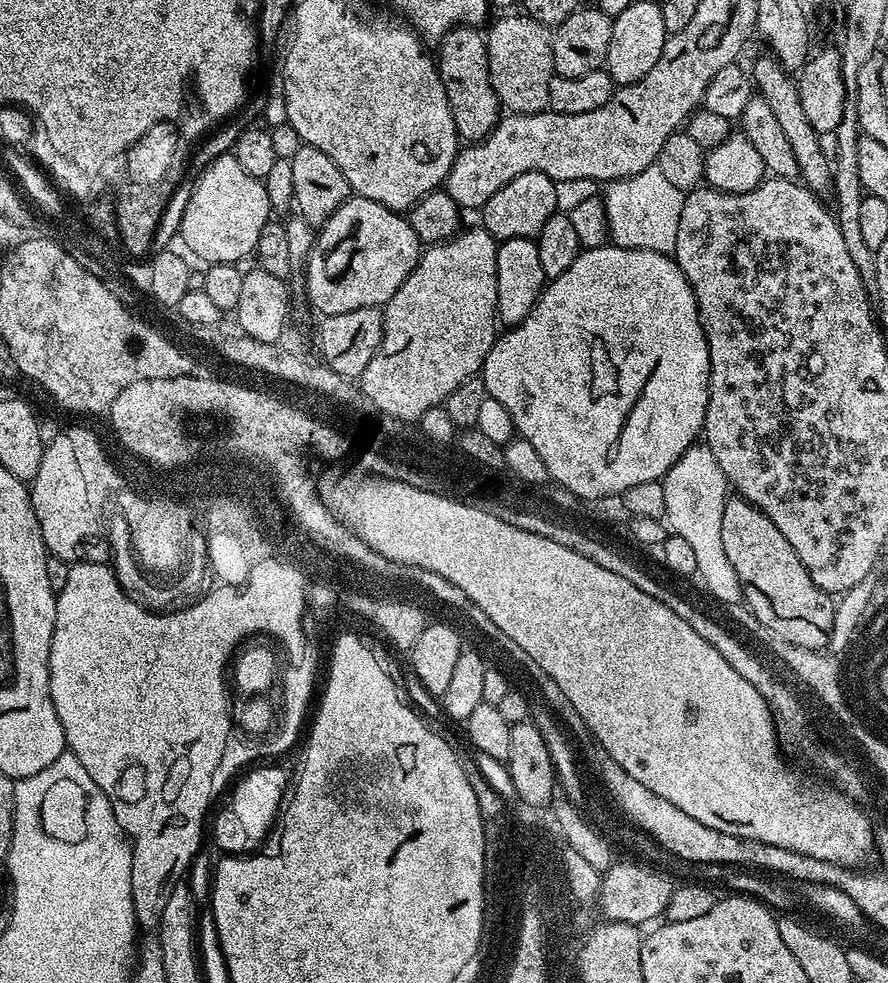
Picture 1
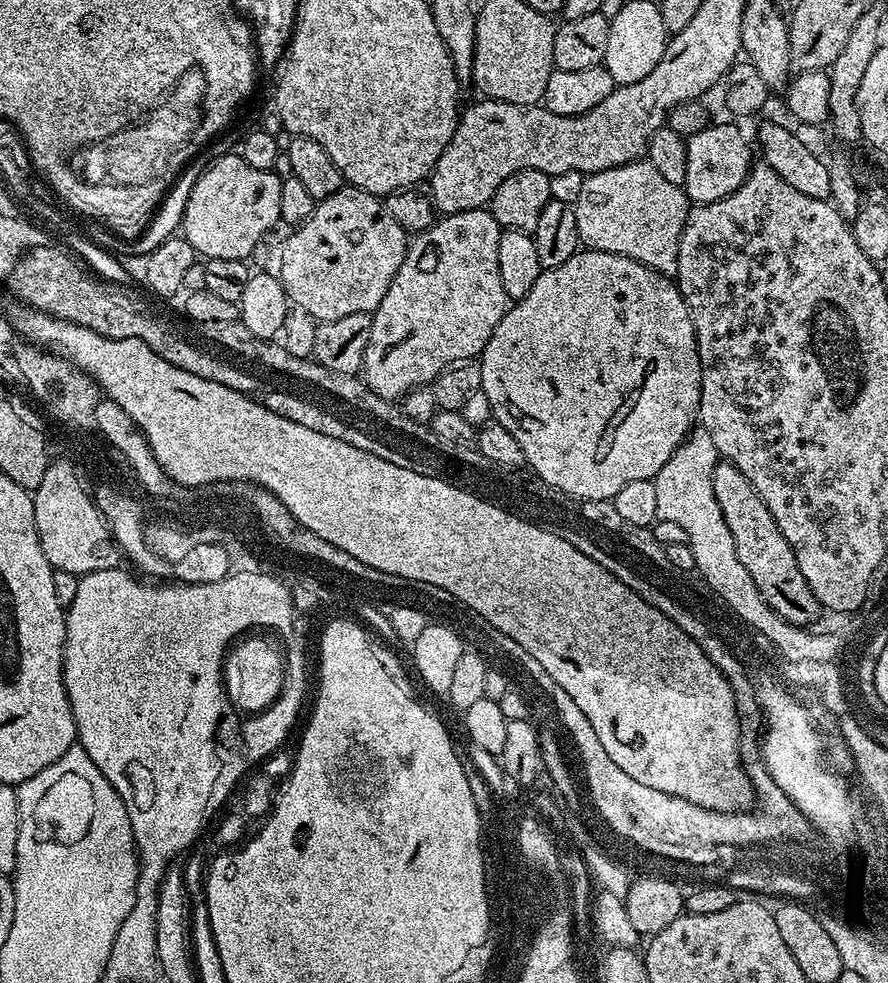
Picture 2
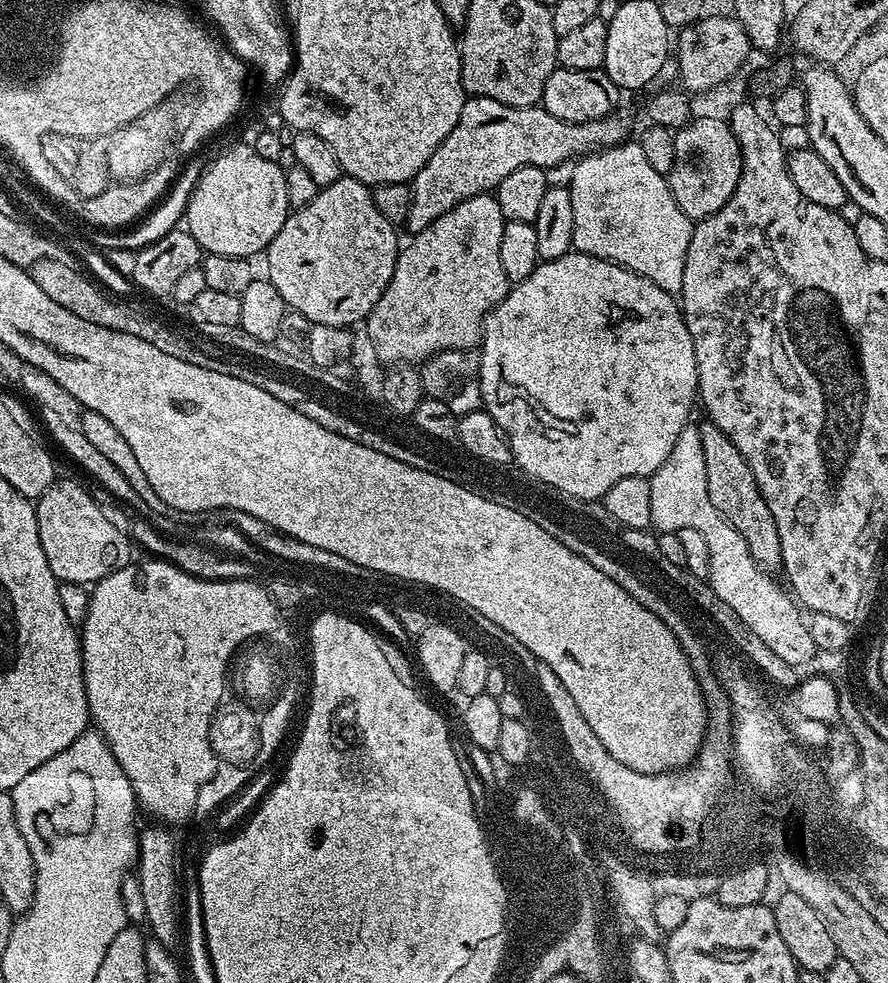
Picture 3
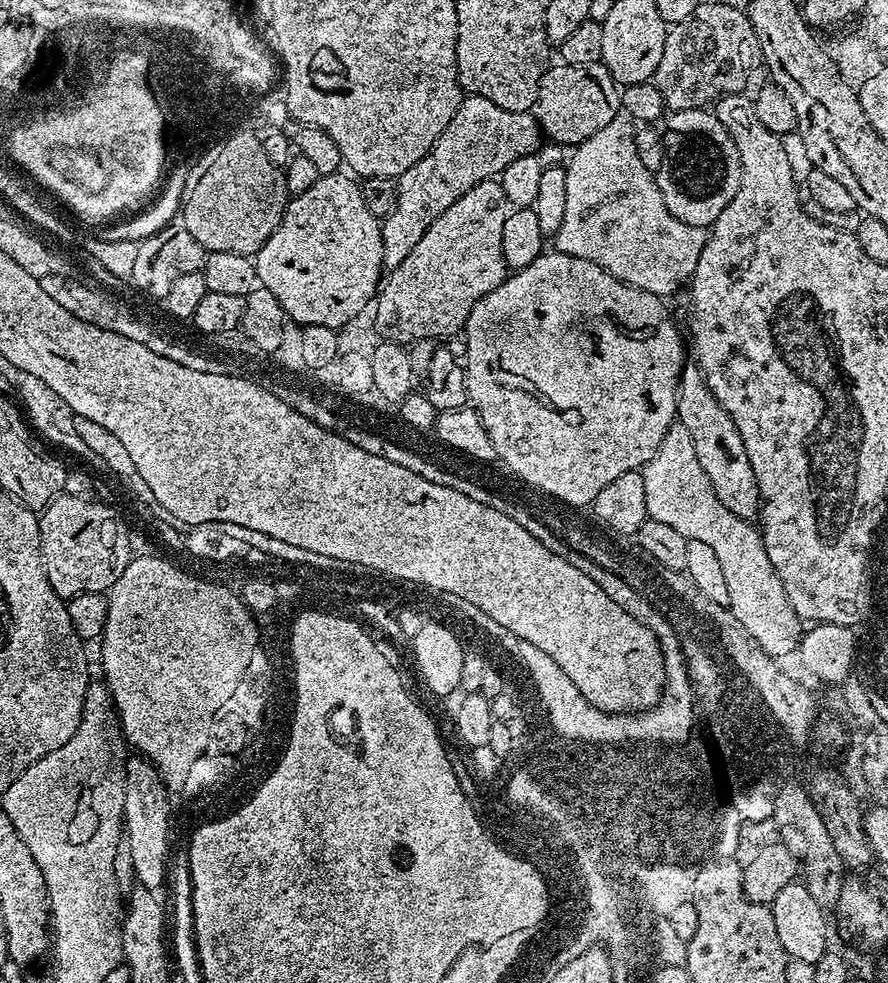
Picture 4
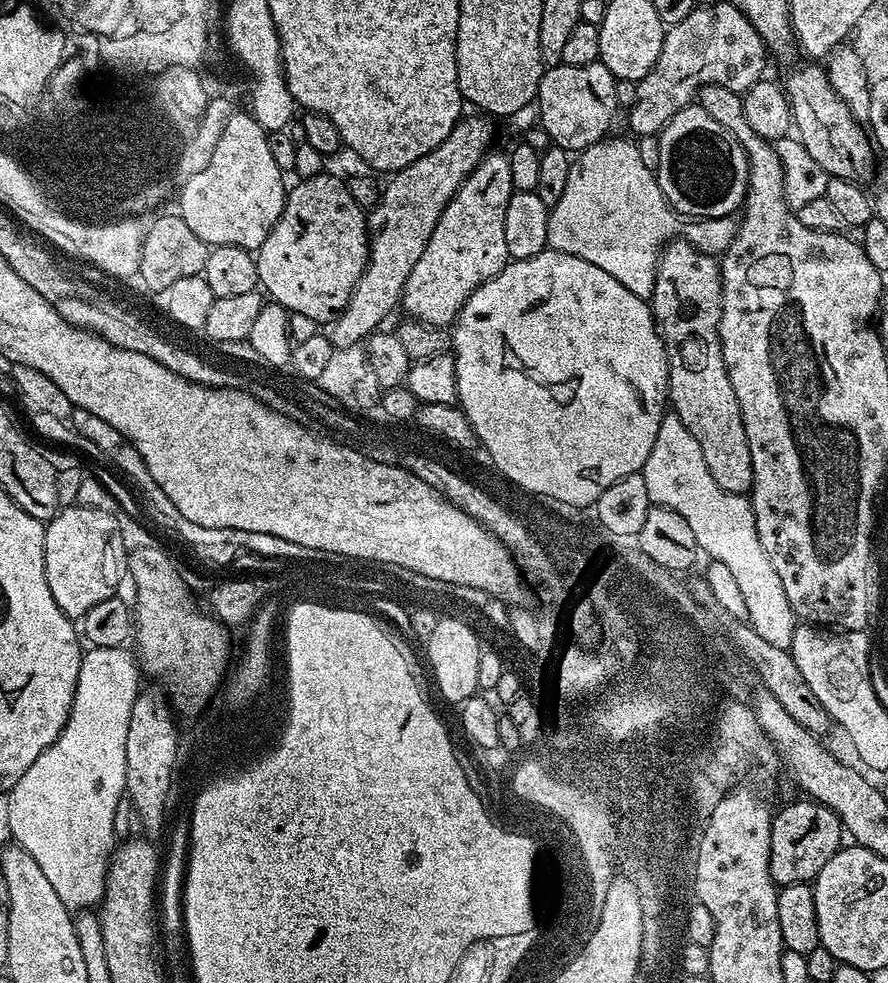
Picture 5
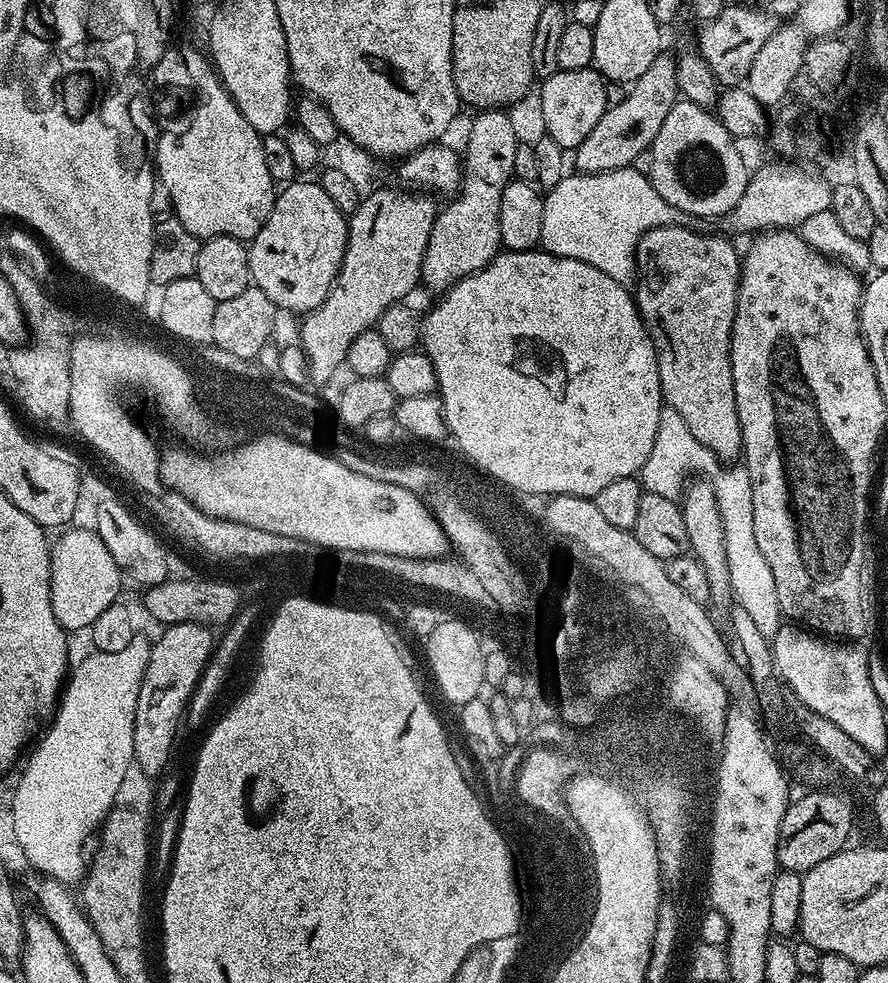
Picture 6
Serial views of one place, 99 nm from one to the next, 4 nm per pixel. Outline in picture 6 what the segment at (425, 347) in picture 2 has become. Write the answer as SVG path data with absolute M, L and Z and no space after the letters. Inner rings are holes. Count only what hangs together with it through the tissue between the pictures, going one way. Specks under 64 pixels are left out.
M480 110L472 120L472 129L468 132L468 145L462 148L462 179L458 195L448 205L436 213L436 221L430 230L426 254L422 262L420 278L423 287L428 287L435 294L443 294L453 288L461 278L469 276L487 266L501 251L500 231L498 230L498 206L502 190L506 190L508 181L513 179L514 150L518 143L516 128L512 125L509 113L504 110Z

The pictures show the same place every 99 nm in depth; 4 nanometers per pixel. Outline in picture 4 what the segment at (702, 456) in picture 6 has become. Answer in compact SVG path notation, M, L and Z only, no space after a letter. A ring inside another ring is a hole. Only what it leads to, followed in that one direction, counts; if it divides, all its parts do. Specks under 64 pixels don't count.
M673 422L670 430L660 443L660 449L650 457L642 469L646 482L646 510L649 520L657 520L674 526L678 534L682 534L688 541L697 540L707 542L714 549L722 562L725 573L726 586L730 590L730 608L735 616L758 642L762 650L775 658L783 658L791 652L797 651L802 635L802 621L797 616L794 606L790 606L790 598L786 598L786 590L782 590L782 582L778 574L774 574L774 566L770 566L770 558L766 558L766 546L761 529L755 523L739 520L722 502L718 502L718 494L710 486L710 478L706 478L706 470L702 470L702 462L698 462L698 454L694 454L694 438L686 431L686 426Z

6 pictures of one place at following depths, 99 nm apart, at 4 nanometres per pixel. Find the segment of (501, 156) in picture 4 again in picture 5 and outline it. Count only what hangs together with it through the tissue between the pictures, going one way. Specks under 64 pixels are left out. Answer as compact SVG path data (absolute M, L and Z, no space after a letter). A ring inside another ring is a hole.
M484 114L472 115L476 116L465 115L460 119L454 130L450 130L450 134L437 148L430 150L430 154L395 173L389 179L392 181L383 185L380 200L366 216L368 247L364 266L344 307L326 324L326 335L333 349L354 347L367 341L403 301L406 278L410 278L410 270L414 270L418 258L422 258L422 250L426 250L426 242L434 226L438 226L442 210L446 210L462 182L493 147L493 121Z

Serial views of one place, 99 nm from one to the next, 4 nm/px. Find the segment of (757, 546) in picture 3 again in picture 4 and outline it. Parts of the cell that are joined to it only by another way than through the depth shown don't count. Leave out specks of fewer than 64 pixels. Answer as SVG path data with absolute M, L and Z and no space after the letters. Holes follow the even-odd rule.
M692 362L685 363L680 375L680 389L676 392L676 420L686 426L690 438L694 438L694 454L698 454L702 470L706 470L706 478L710 478L710 486L714 494L718 494L718 502L722 502L722 506L726 506L726 510L730 510L730 514L739 520L755 521L760 514L760 491L742 434L738 434L734 418L722 410L703 371Z

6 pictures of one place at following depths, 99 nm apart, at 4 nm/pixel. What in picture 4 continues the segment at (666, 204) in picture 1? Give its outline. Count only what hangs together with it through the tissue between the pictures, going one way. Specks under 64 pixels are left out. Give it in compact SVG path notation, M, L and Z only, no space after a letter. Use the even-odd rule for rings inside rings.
M617 118L571 149L566 160L566 214L562 226L558 226L554 248L574 258L586 258L586 262L602 266L602 270L614 278L638 290L646 290L646 294L669 298L679 284L687 285L691 281L708 234L703 228L678 222L678 218L666 210L654 173L646 170L638 158L638 150L634 147L636 130L637 125L631 119Z

